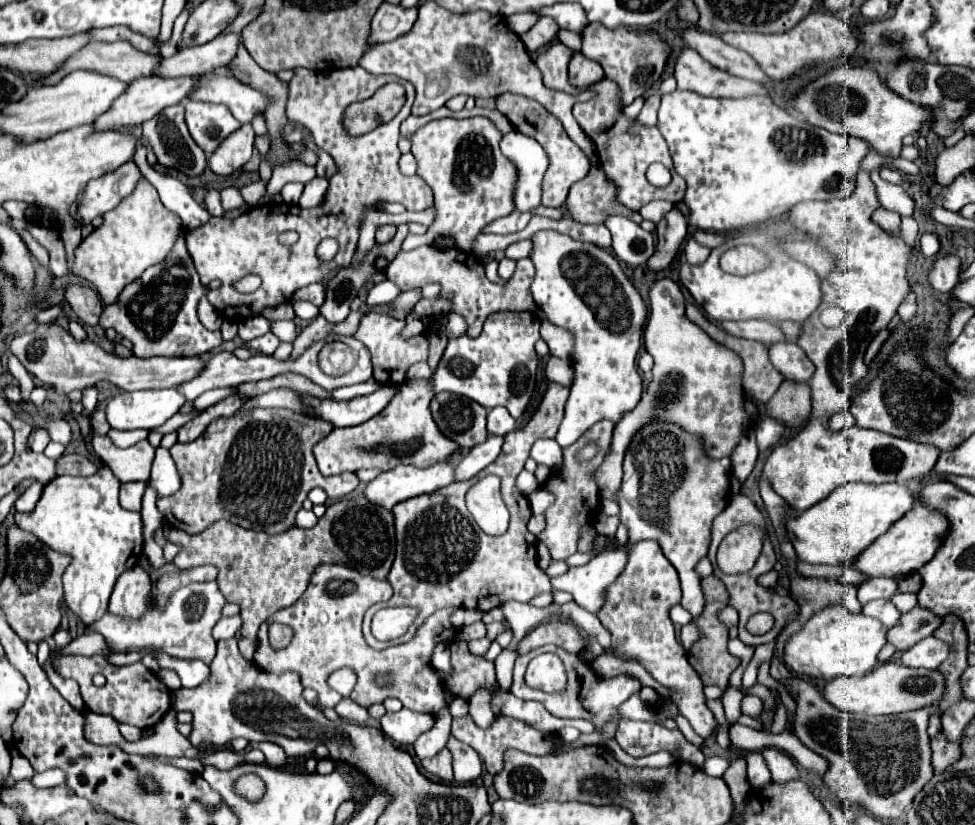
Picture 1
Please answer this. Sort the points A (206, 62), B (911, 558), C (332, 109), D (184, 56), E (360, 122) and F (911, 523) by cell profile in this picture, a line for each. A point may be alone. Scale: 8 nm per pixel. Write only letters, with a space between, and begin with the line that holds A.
A D
B F
C
E

